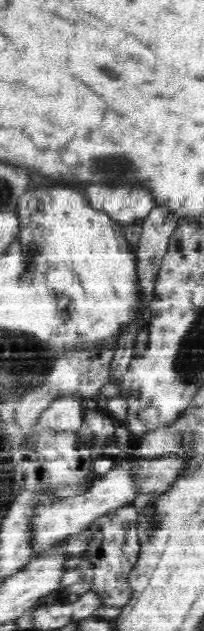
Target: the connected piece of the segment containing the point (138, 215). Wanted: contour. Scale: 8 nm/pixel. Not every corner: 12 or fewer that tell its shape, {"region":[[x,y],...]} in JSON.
{"region":[[89,185],[87,205],[124,226],[155,207],[143,187]]}

